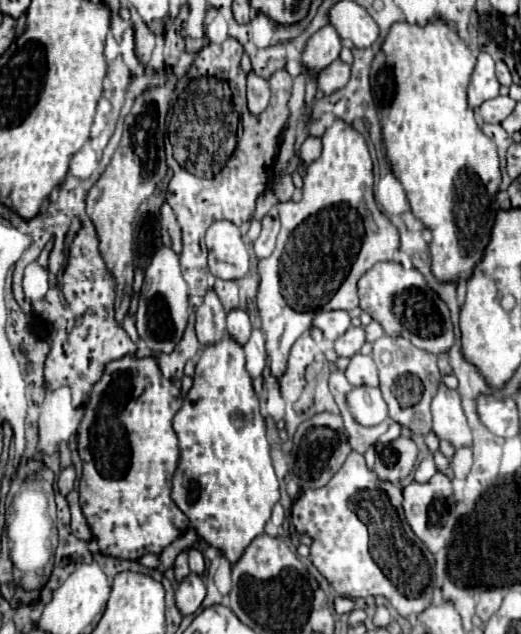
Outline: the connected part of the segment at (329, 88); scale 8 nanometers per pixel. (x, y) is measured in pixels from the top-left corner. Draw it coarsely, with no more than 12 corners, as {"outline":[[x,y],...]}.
{"outline":[[335,60],[319,72],[319,90],[333,94],[349,82],[349,64]]}

